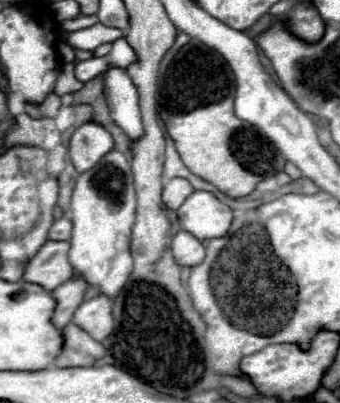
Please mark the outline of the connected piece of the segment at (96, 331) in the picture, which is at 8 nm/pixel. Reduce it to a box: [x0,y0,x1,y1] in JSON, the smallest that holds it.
[73,295,113,341]

